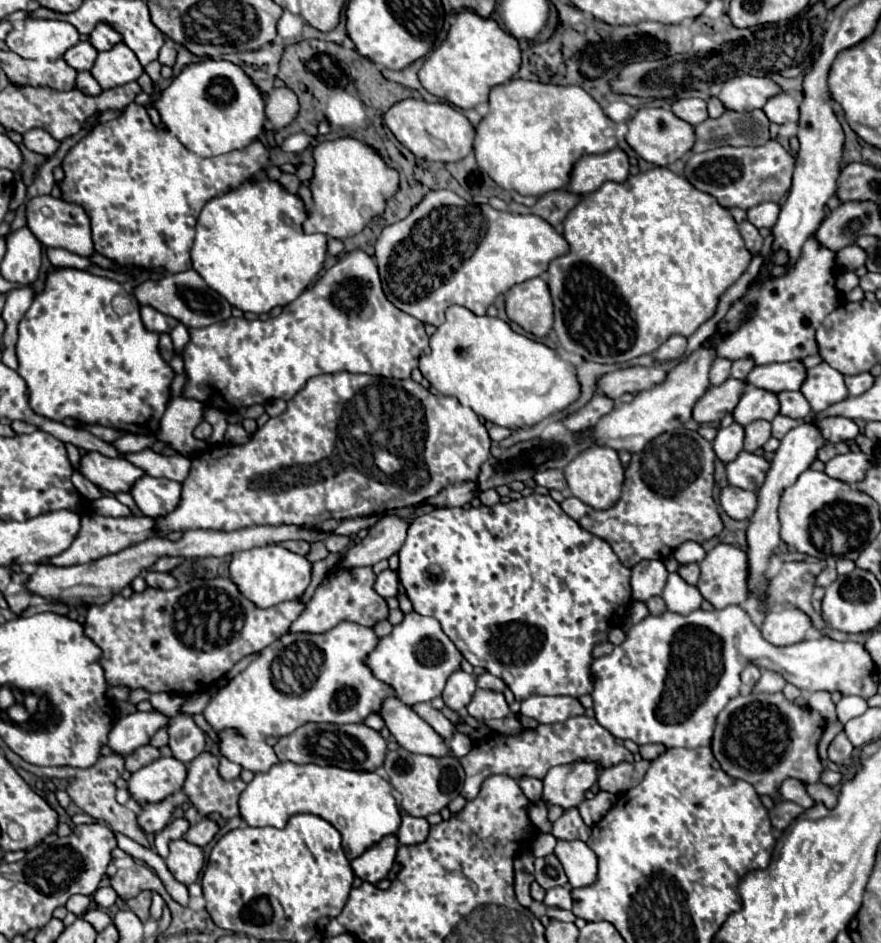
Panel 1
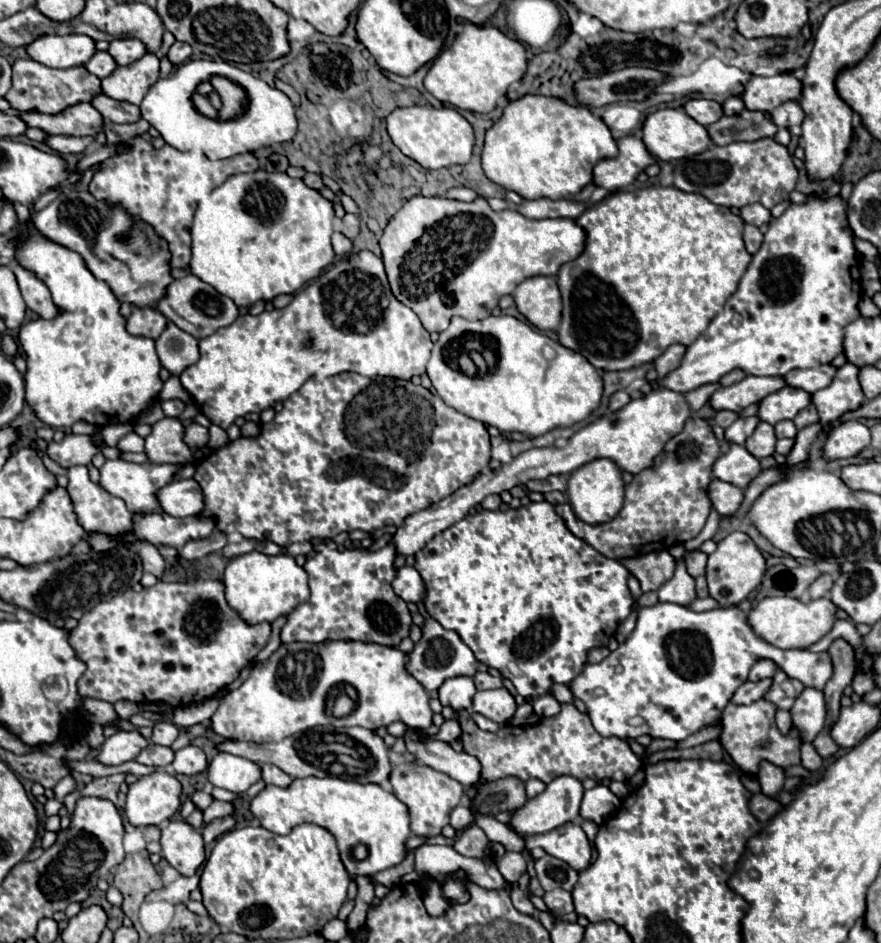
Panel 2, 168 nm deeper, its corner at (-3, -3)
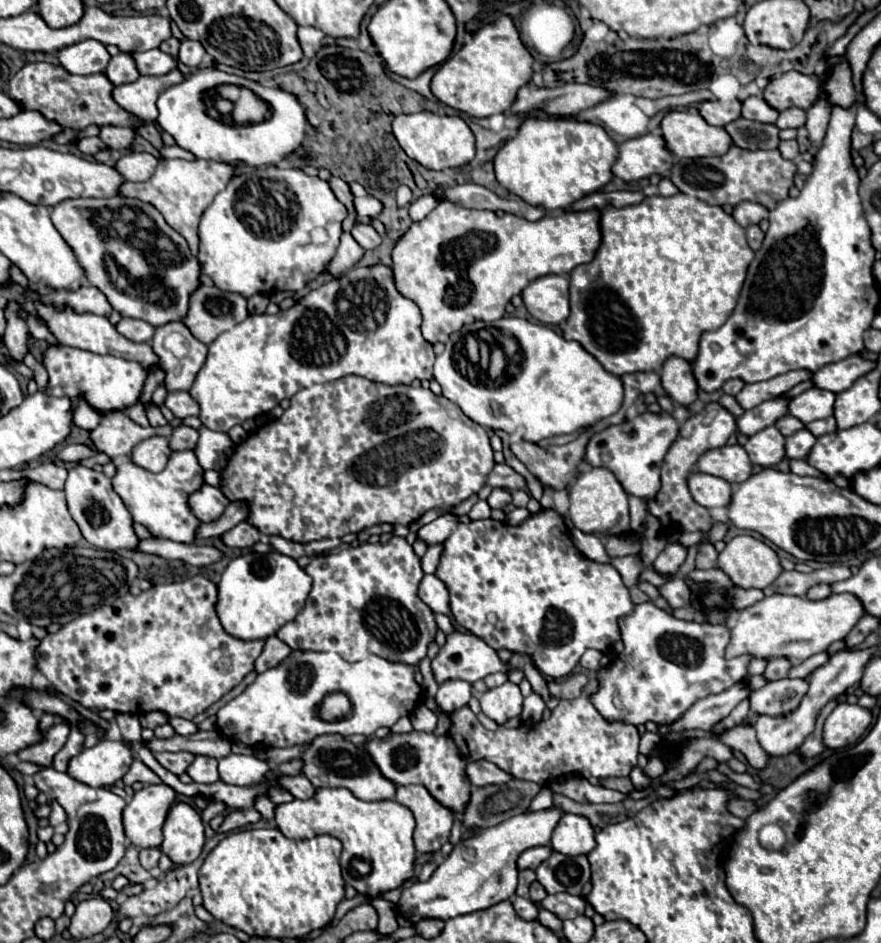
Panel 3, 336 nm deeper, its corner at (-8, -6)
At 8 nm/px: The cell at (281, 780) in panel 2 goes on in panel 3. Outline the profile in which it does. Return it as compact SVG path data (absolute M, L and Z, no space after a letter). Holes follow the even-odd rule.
M295 775L295 777L283 777L281 787L287 789L295 799L311 799L315 797L317 789L311 785L311 781L305 775Z

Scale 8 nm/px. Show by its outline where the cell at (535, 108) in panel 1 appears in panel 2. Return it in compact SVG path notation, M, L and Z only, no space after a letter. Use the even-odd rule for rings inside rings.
M526 94L510 102L504 108L502 118L486 130L486 140L482 148L482 170L492 182L520 194L524 200L558 200L578 194L592 180L592 168L596 166L596 162L614 156L618 156L618 146L610 134L610 128L586 106L570 106L560 98Z

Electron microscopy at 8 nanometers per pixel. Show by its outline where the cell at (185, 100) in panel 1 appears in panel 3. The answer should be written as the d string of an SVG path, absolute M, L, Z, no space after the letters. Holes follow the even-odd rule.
M199 69L197 73L189 75L189 79L183 81L181 85L165 89L157 101L157 109L159 109L157 123L169 135L175 137L179 147L191 151L199 159L213 159L219 163L245 163L249 167L277 165L279 161L291 157L291 153L303 143L305 125L307 125L305 105L299 101L297 95L287 93L283 89L263 87L255 81L247 81L243 77L229 75L217 69ZM227 83L257 91L257 95L271 107L271 117L255 125L225 125L209 117L203 103L205 91L211 91Z

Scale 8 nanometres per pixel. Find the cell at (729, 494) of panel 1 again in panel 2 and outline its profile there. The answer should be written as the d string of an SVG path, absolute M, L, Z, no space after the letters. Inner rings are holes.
M712 480L708 494L710 494L710 502L716 506L716 510L722 516L736 514L744 500L744 492L738 486L732 486L722 480Z

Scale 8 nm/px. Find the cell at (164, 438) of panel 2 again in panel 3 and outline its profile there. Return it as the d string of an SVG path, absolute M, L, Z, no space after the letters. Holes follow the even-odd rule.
M149 437L133 447L131 461L151 473L159 473L165 469L169 455L171 455L171 449L165 437Z

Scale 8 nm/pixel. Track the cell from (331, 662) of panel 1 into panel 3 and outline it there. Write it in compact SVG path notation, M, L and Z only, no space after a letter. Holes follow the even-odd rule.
M291 651L291 655L277 667L259 673L245 691L223 705L217 713L217 729L231 741L241 741L253 749L293 747L313 741L319 735L367 735L371 737L379 727L391 727L399 717L411 715L421 687L413 679L415 667L403 663L389 663L377 655L367 655L357 663L345 661L337 653ZM341 691L349 697L353 713L345 719L323 721L317 713L319 703L327 693Z

